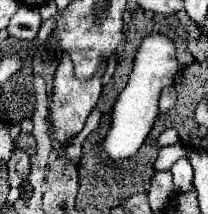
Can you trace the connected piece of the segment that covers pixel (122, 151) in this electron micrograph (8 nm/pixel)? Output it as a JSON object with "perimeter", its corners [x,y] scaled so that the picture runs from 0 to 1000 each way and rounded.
{"perimeter":[[[726,159],[726,168],[688,178],[688,196],[649,252],[649,299],[639,299],[620,383],[543,495],[524,607],[476,673],[486,710],[505,710],[534,748],[611,748],[668,710],[668,692],[688,682],[707,626],[726,617],[726,598],[755,561],[755,533],[764,533],[755,477],[764,477],[774,421],[832,393],[832,364],[851,336],[861,336],[861,299],[841,271],[832,187],[784,159]]]}

